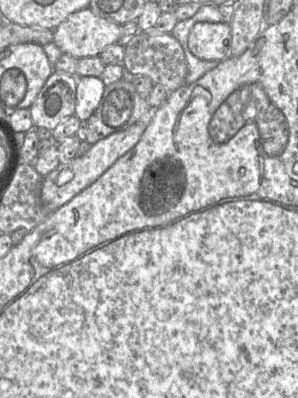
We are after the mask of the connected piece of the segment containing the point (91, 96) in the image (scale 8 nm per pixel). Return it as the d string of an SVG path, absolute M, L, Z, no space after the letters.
M100 77L77 78L75 116L86 121L98 107L105 85Z

